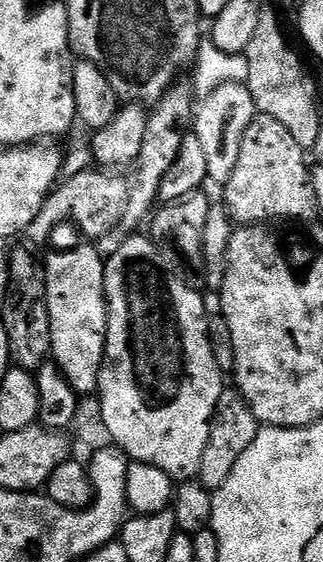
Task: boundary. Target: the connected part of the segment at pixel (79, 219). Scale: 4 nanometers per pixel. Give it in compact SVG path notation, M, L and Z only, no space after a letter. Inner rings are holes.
M115 170L94 171L79 172L67 181L64 179L43 203L37 218L33 218L33 222L27 227L26 235L35 240L47 240L54 234L55 227L66 220L72 220L91 242L99 242L95 240L109 235L115 227L118 229L122 225L125 206L129 202L131 186L128 177L123 177L123 174Z

